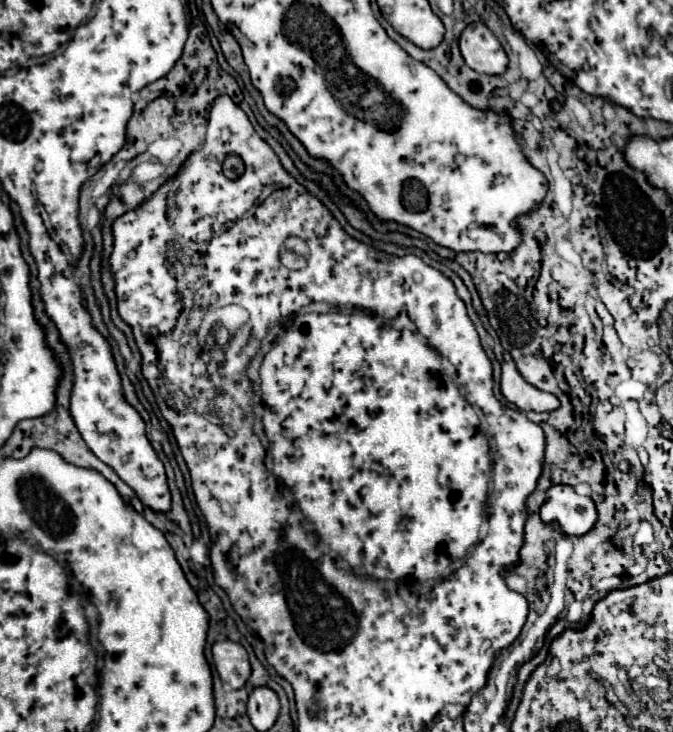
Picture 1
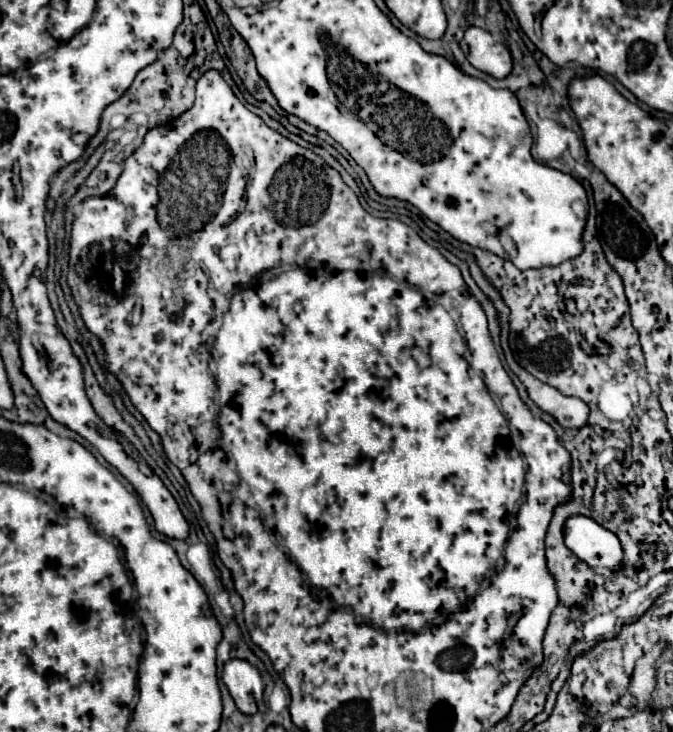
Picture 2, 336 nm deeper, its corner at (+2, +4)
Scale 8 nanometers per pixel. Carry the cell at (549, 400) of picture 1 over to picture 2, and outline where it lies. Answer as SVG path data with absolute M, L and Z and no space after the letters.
M512 354L506 356L512 372L524 382L530 398L534 400L536 406L540 406L544 412L548 412L550 416L556 418L556 422L562 428L582 428L588 420L588 412L590 408L580 400L580 398L572 398L572 396L564 396L562 392L558 392L556 388L540 382L538 378L530 376L514 358Z

